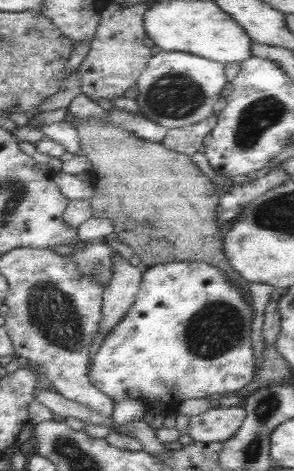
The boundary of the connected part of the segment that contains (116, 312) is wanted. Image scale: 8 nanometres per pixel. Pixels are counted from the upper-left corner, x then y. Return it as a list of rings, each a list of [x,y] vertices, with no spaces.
[[[120,255],[115,258],[110,281],[103,292],[100,332],[108,335],[124,318],[128,308],[135,304],[145,269],[142,264],[133,266]]]

